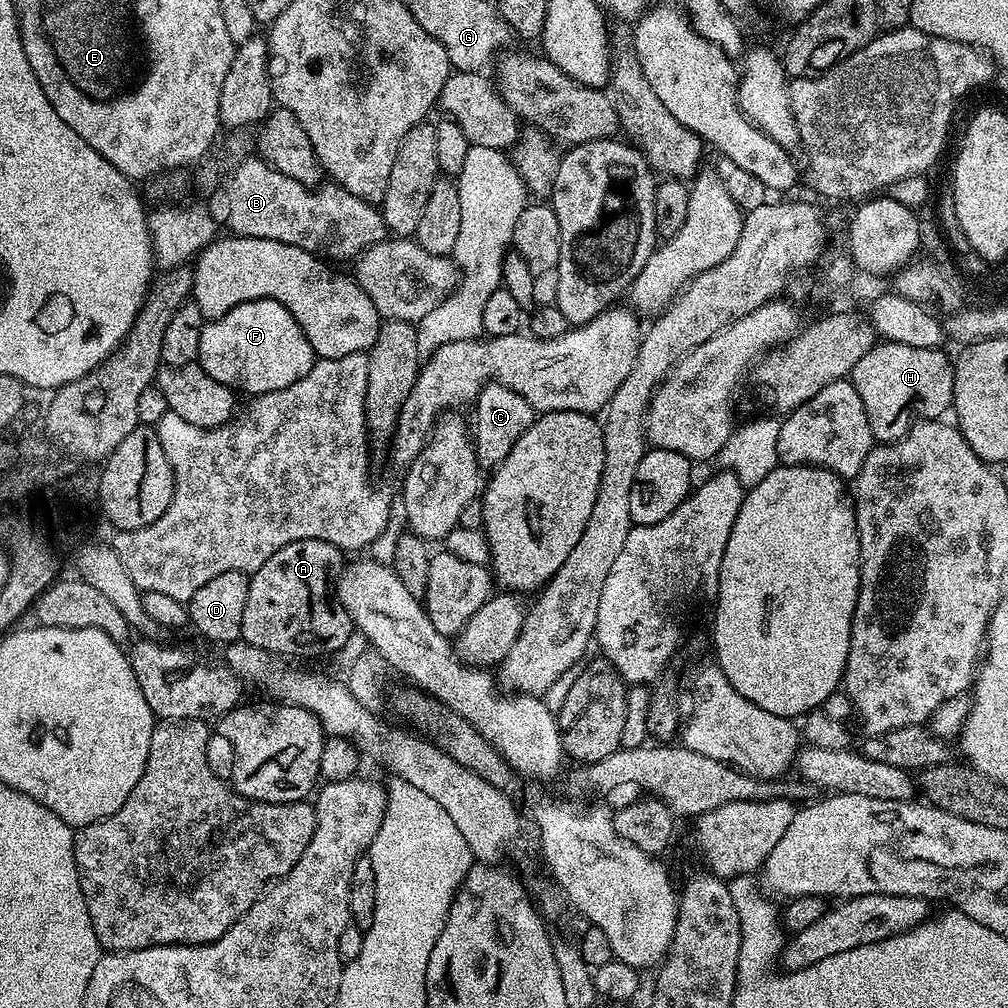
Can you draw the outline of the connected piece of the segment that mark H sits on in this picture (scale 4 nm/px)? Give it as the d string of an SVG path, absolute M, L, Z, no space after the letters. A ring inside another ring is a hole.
M877 342L873 344L872 349L866 354L862 354L862 358L858 358L858 362L854 365L850 373L850 379L854 390L858 390L858 398L862 398L862 406L866 406L866 418L870 422L870 430L873 437L877 441L887 442L889 440L897 440L902 438L908 432L908 429L912 427L914 421L919 418L921 420L935 420L945 415L944 411L949 411L952 408L952 391L954 390L954 378L952 377L952 369L954 367L953 361L948 360L948 356L944 353L944 350L940 348L932 349L918 349L915 346L893 344L887 342Z

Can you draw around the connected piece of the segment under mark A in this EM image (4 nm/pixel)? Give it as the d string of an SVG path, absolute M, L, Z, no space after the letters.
M299 540L282 546L282 550L262 562L259 570L248 576L248 593L242 614L240 640L250 646L258 646L258 650L271 652L277 658L328 656L331 652L346 647L348 639L354 636L354 625L350 614L336 599L330 580L328 584L328 572L335 573L345 563L344 556L345 553L337 544L321 540Z

